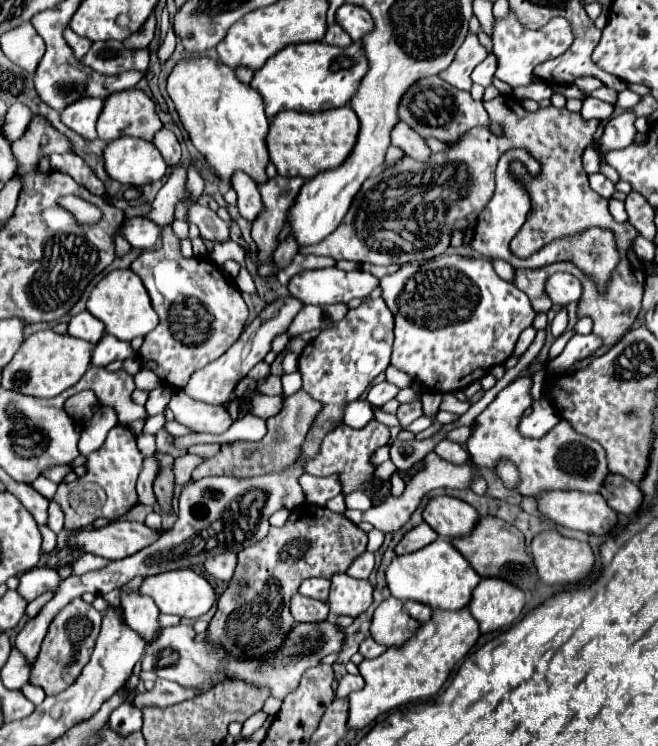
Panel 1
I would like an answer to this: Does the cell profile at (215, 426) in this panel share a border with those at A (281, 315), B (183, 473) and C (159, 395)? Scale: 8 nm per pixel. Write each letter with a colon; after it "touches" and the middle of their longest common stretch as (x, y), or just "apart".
A: touches (200, 400)
B: apart
C: touches (170, 398)

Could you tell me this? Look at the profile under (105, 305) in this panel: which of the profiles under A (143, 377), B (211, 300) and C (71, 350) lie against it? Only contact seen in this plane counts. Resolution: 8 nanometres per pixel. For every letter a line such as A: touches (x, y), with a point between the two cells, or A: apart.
A: apart
B: touches (150, 299)
C: apart

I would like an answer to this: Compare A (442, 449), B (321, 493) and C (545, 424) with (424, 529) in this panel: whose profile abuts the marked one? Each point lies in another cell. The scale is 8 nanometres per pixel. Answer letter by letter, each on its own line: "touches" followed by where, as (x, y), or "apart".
A: apart
B: apart
C: apart

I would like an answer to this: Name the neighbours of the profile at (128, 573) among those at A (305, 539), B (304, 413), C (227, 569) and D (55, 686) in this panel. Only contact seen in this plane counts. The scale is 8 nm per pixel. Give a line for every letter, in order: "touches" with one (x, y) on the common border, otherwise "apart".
A: touches (255, 541)
B: touches (246, 477)
C: touches (217, 554)
D: touches (49, 625)

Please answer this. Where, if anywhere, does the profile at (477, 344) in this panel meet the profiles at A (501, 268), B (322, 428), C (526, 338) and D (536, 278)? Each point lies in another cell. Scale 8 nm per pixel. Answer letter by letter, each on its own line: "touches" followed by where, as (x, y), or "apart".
A: touches (498, 274)
B: touches (393, 327)
C: touches (518, 338)
D: touches (525, 293)

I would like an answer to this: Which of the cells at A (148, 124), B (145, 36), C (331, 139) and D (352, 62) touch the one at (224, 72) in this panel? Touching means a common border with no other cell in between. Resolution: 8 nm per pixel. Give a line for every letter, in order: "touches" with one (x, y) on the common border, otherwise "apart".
A: apart
B: apart
C: touches (266, 142)
D: touches (262, 101)

